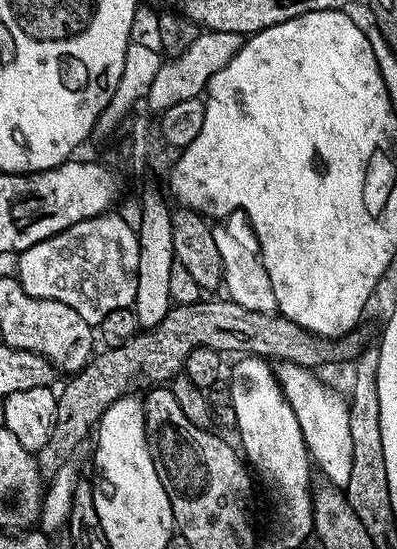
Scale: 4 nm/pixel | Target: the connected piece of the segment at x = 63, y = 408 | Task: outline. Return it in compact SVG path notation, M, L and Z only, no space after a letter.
M201 299L193 305L173 304L167 315L152 329L140 329L128 342L121 346L110 346L101 353L95 354L88 364L79 373L69 376L64 385L64 390L59 390L56 398L56 414L52 424L50 439L35 454L36 464L40 466L40 472L45 478L52 478L58 471L58 467L69 464L72 459L72 452L83 443L89 440L90 434L99 426L102 415L115 403L119 397L129 396L132 384L139 377L145 377L148 383L168 383L177 373L184 368L186 355L198 347L210 347L216 353L227 355L251 355L271 359L273 362L293 361L295 365L302 365L306 369L315 370L316 365L332 365L335 361L355 362L360 354L362 340L359 332L353 331L342 337L319 337L294 323L290 319L280 316L279 312L259 313L258 311L246 311L246 307L238 307L238 303L221 299L221 301L207 301Z

